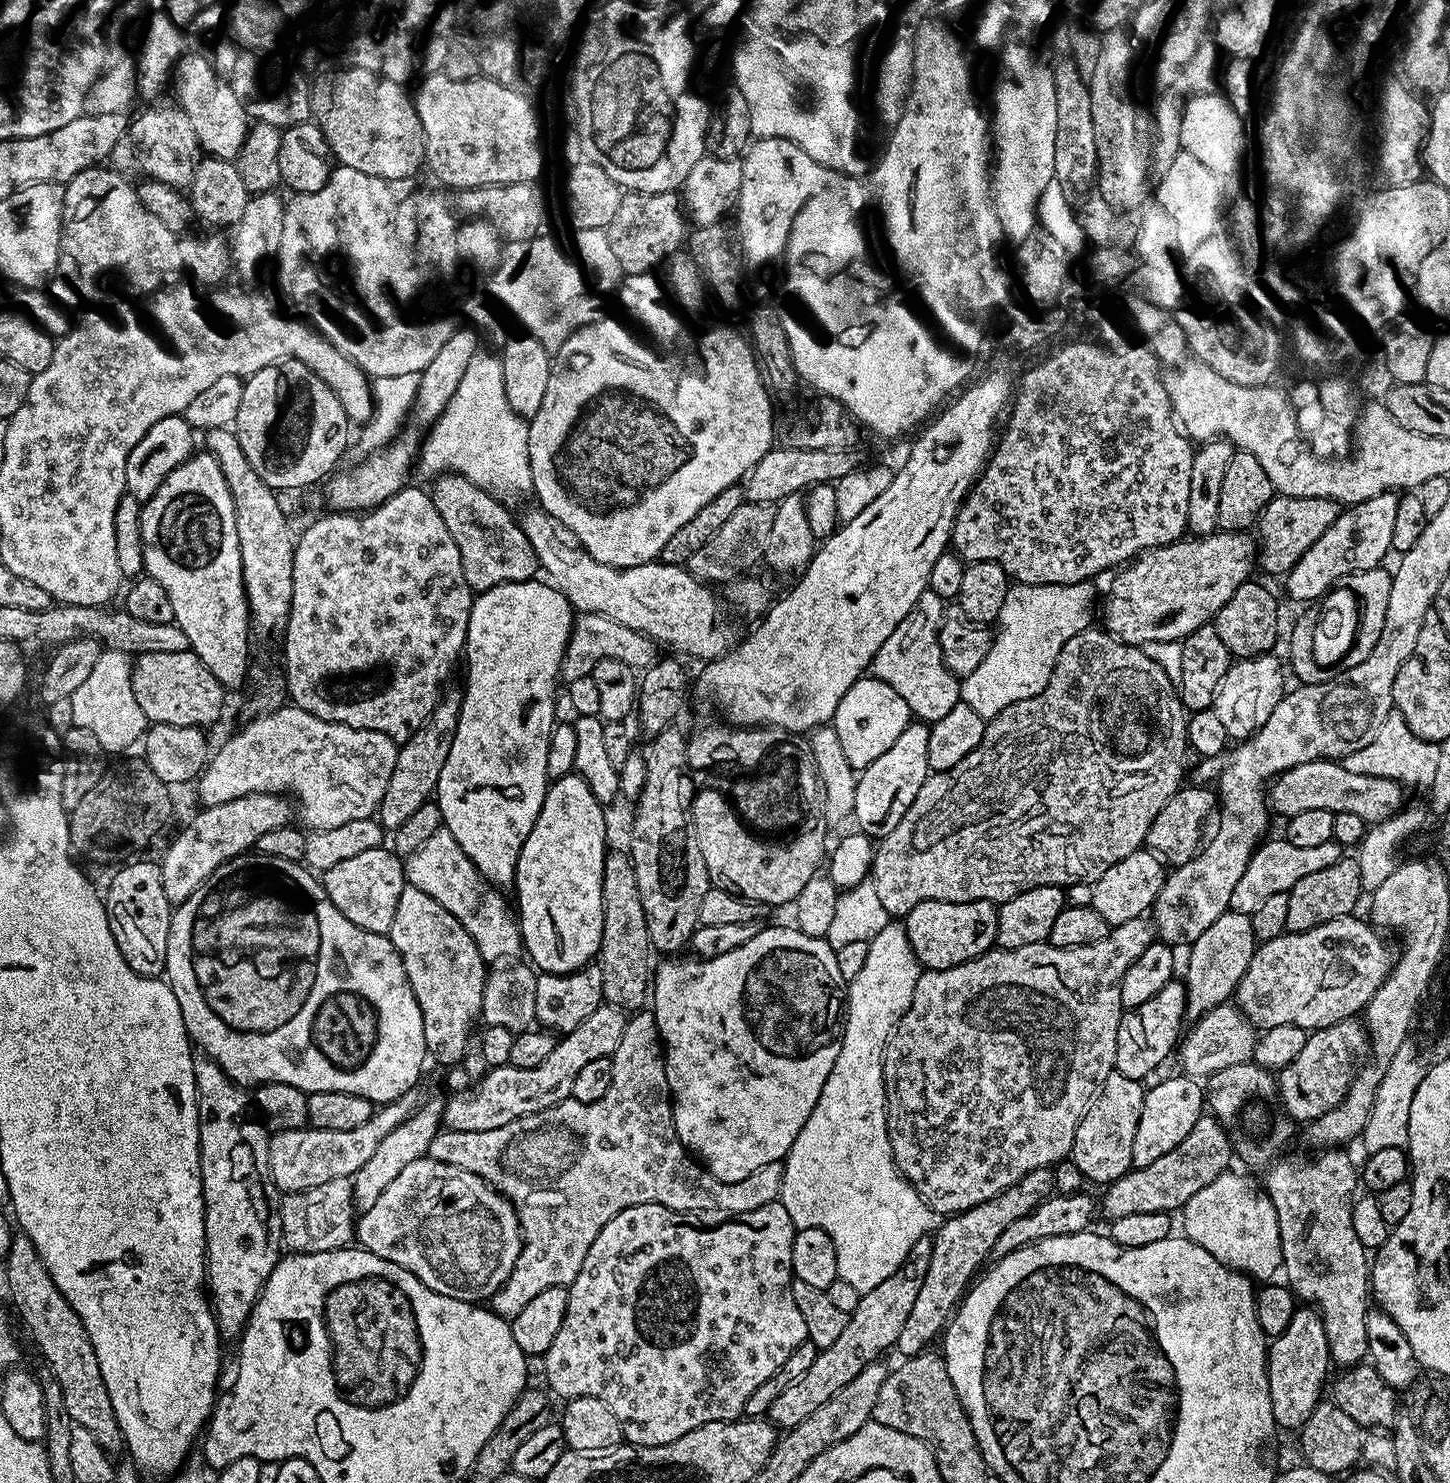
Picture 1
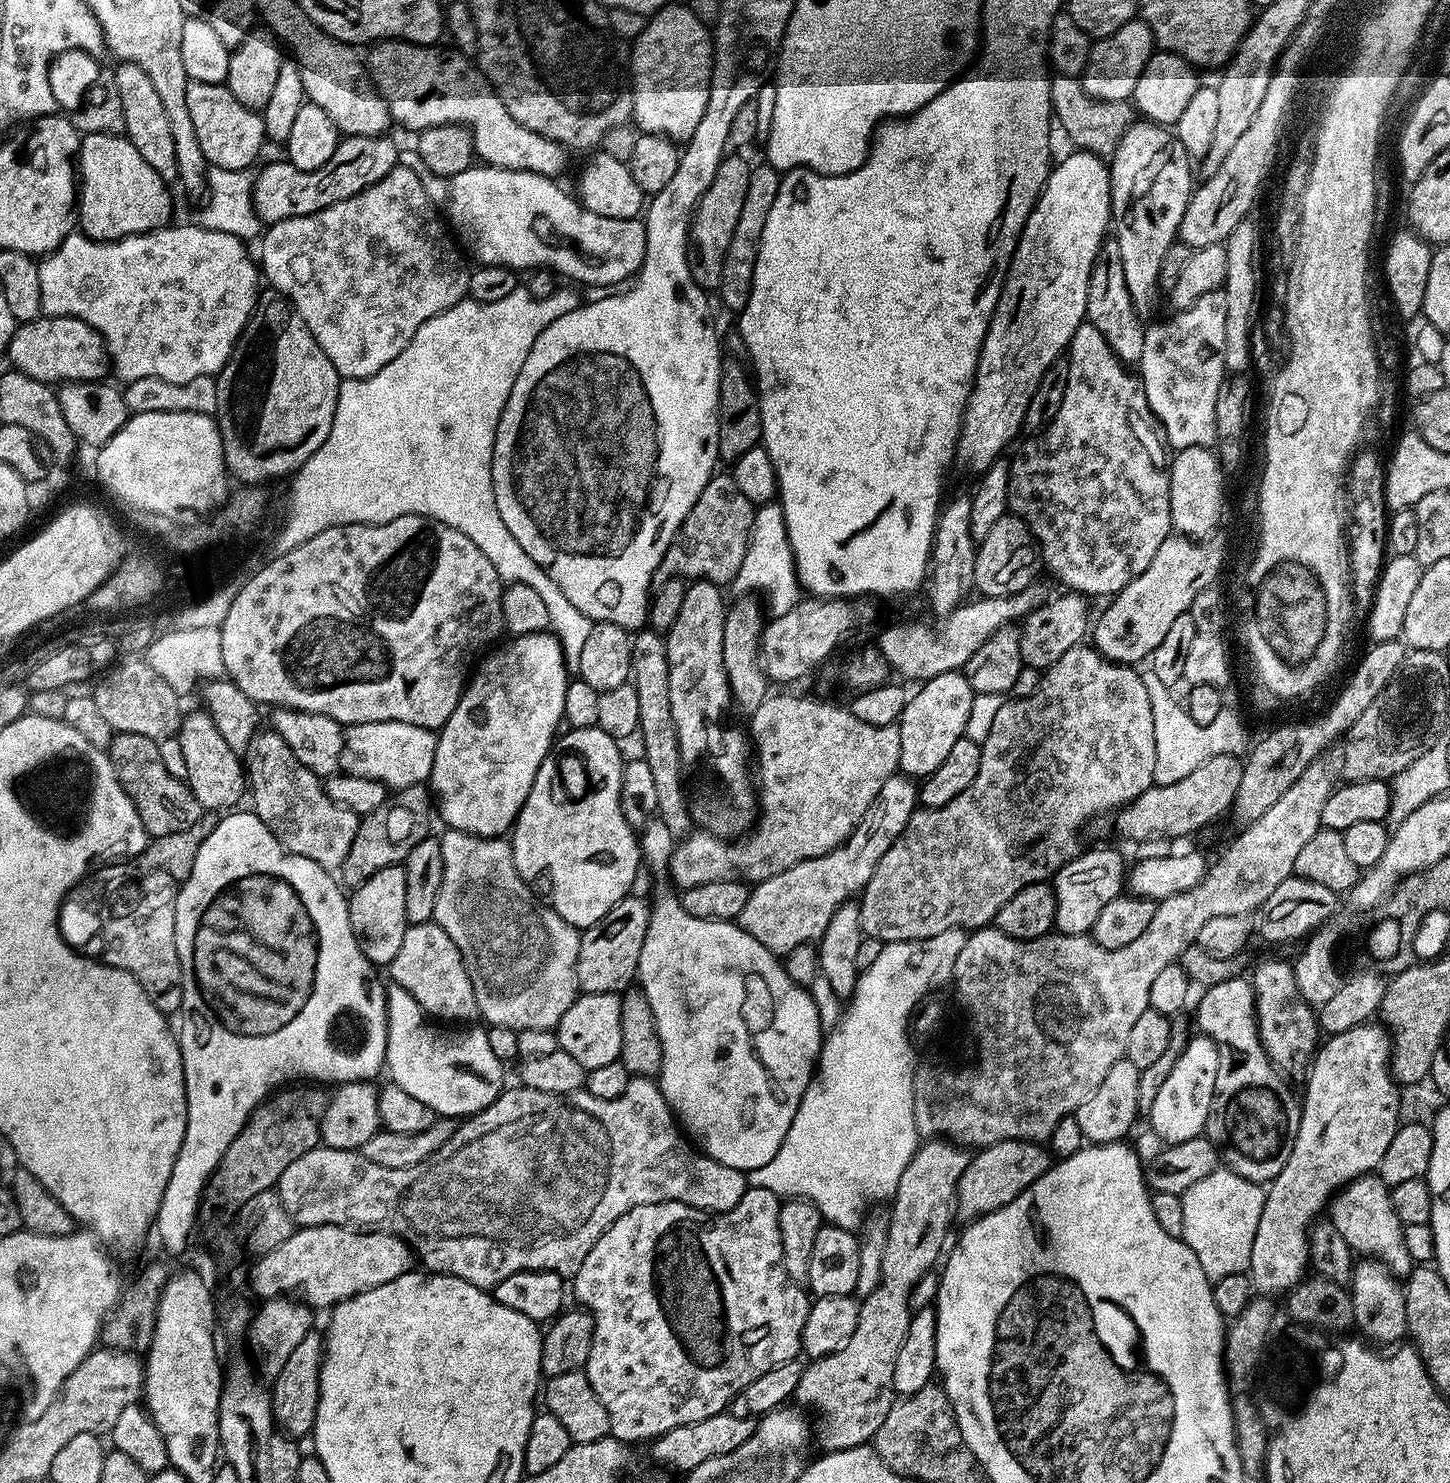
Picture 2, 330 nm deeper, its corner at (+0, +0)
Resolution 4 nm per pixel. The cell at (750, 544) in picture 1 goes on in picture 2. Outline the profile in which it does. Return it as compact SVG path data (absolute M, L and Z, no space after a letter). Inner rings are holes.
M720 472L714 474L708 480L706 486L703 487L698 501L691 508L690 514L683 520L683 525L676 532L671 546L667 548L662 562L652 575L652 588L658 589L662 586L662 582L675 579L676 577L686 580L708 580L721 586L729 585L733 578L737 576L739 567L742 566L742 560L745 557L746 546L748 545L749 532L753 526L755 509L755 505L749 502L749 499L742 494L729 473L724 472L722 474Z

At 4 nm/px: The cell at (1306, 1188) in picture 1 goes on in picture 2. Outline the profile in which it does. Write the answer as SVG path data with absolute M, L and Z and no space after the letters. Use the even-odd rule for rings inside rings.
M1241 974L1199 994L1197 1029L1210 1037L1218 1050L1218 1078L1214 1078L1214 1098L1206 1129L1208 1141L1229 1169L1258 1185L1267 1185L1286 1166L1286 1158L1290 1158L1298 1134L1301 1101L1297 1093L1295 1096L1288 1089L1285 1073L1272 1063L1260 1045L1251 979Z

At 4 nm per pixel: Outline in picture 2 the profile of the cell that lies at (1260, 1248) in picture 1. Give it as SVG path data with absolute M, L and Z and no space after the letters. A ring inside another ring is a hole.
M1217 1168L1181 1196L1185 1225L1182 1239L1202 1265L1203 1273L1212 1283L1227 1274L1245 1273L1249 1266L1254 1236L1264 1205L1265 1189L1252 1180L1244 1179L1229 1168Z

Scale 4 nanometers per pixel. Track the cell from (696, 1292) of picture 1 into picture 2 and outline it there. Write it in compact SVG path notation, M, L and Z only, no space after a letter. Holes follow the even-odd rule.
M749 1187L742 1194L742 1198L738 1202L738 1206L734 1206L730 1210L722 1213L704 1211L702 1209L692 1208L688 1204L680 1201L664 1201L656 1205L640 1205L634 1209L626 1211L617 1221L609 1226L598 1238L598 1242L594 1242L594 1246L590 1250L590 1254L586 1254L586 1258L582 1262L582 1266L577 1270L574 1283L576 1283L576 1301L579 1307L587 1310L594 1318L594 1330L592 1331L592 1345L590 1346L590 1354L586 1371L590 1386L594 1386L594 1394L598 1394L598 1402L602 1402L602 1406L606 1406L606 1414L610 1418L610 1436L611 1439L620 1440L629 1446L635 1446L639 1440L655 1441L662 1434L666 1434L670 1430L674 1430L678 1426L690 1426L694 1422L702 1422L702 1418L710 1418L714 1414L725 1411L729 1407L728 1403L735 1401L743 1392L746 1386L750 1386L750 1382L754 1382L754 1378L762 1378L762 1374L766 1374L766 1370L770 1370L774 1366L778 1366L782 1362L790 1362L797 1359L801 1355L800 1339L802 1338L802 1330L804 1323L808 1317L810 1307L810 1296L803 1287L799 1288L797 1281L787 1276L786 1270L783 1269L782 1258L782 1234L779 1233L779 1210L782 1205L781 1197L774 1195L770 1190L762 1190L761 1188Z

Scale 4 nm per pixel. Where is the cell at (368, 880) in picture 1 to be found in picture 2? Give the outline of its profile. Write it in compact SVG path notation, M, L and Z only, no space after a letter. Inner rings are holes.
M398 864L386 866L366 878L366 882L359 884L351 893L348 913L354 938L362 954L366 954L371 964L391 965L394 954L398 954L402 946L402 938L409 925L406 918L406 874L403 867Z

